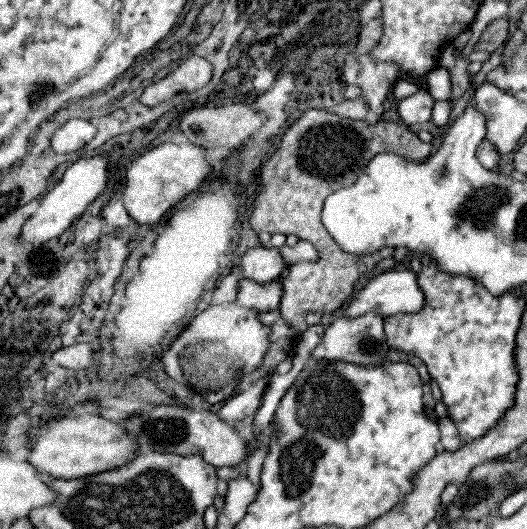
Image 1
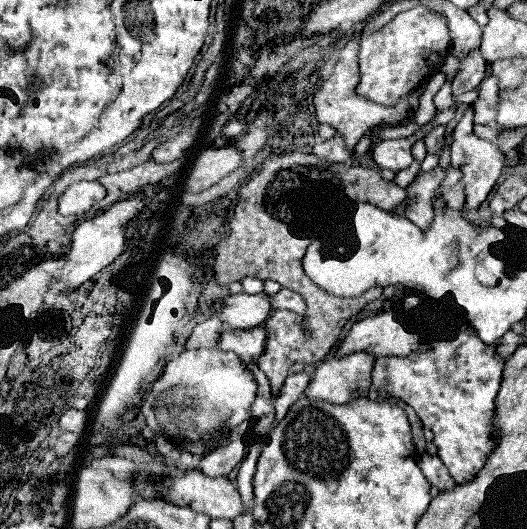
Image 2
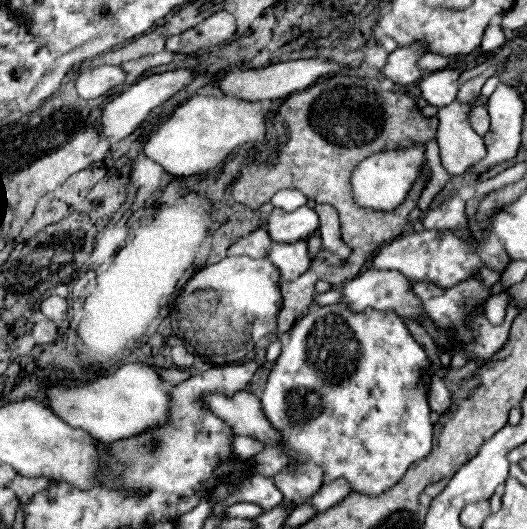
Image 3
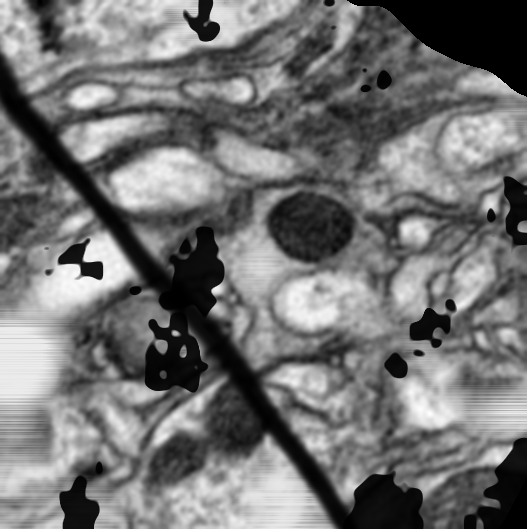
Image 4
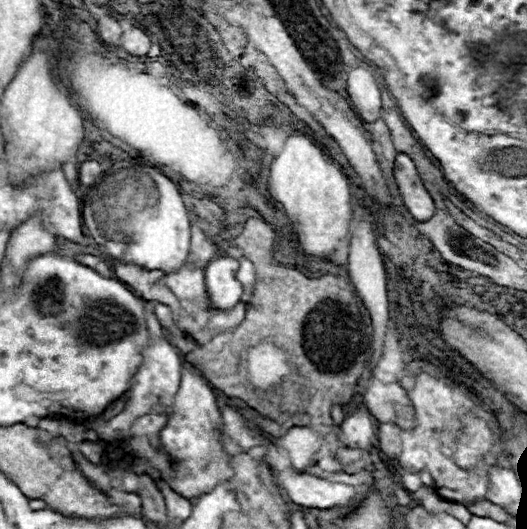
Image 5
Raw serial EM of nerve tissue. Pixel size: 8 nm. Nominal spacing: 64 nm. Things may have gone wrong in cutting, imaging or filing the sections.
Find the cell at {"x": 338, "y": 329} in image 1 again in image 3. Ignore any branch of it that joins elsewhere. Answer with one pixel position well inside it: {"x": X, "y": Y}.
{"x": 384, "y": 290}

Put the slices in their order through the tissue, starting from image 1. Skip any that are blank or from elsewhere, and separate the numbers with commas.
1, 2, 4, 3, 5

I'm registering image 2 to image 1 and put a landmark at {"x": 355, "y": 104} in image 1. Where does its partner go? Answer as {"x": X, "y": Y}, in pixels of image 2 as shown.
{"x": 327, "y": 149}

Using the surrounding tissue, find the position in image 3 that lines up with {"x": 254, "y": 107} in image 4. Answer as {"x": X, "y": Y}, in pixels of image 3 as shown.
{"x": 242, "y": 35}

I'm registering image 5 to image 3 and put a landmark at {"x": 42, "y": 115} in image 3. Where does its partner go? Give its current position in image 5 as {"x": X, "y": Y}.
{"x": 329, "y": 29}

